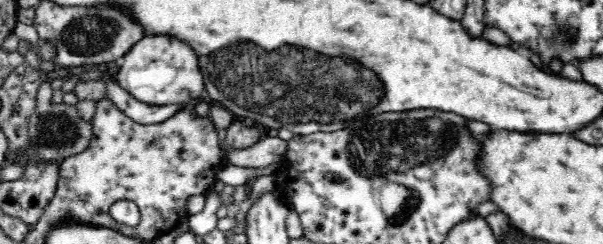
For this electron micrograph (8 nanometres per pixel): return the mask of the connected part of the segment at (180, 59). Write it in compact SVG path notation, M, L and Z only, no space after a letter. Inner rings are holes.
M146 35L126 53L112 80L138 101L150 105L193 103L205 96L205 78L198 69L198 55L190 45L170 35Z

